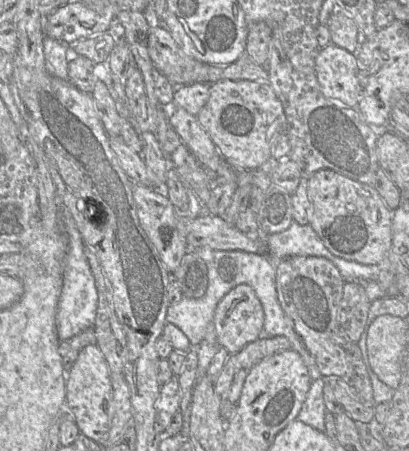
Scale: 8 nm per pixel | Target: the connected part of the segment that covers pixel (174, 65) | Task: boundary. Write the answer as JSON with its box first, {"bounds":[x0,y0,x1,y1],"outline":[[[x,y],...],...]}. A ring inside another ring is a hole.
{"bounds":[146,22,200,86],"outline":[[[163,22],[157,27],[150,27],[146,47],[156,69],[174,86],[196,82],[193,69],[200,62],[183,52]]]}

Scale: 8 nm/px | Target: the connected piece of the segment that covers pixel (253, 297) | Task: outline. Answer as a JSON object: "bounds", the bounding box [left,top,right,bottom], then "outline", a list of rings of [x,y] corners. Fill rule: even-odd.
{"bounds":[214,284,264,354],"outline":[[[239,284],[231,289],[218,303],[214,312],[214,327],[220,347],[225,348],[229,354],[239,352],[247,344],[262,337],[264,327],[264,310],[255,291],[247,284]]]}

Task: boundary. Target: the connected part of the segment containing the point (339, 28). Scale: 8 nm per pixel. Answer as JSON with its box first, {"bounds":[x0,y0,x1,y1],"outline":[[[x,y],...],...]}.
{"bounds":[328,7,359,53],"outline":[[[334,7],[328,21],[331,44],[354,53],[359,46],[359,28],[355,20],[349,17],[344,9]]]}

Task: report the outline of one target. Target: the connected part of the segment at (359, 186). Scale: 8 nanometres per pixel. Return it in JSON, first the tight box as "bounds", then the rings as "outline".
{"bounds":[307,169,393,265],"outline":[[[323,169],[307,177],[310,200],[309,225],[325,247],[335,256],[366,265],[377,265],[391,247],[393,211],[384,203],[379,193],[369,184],[350,179],[334,170]]]}

